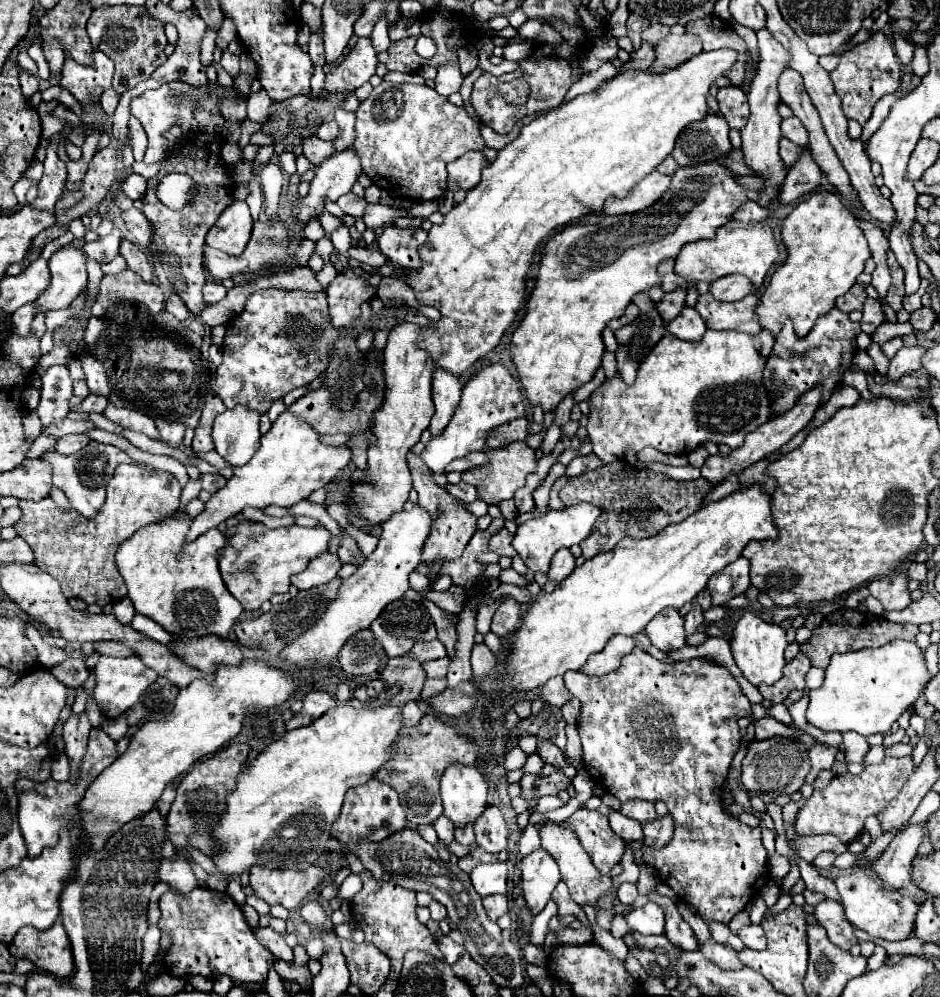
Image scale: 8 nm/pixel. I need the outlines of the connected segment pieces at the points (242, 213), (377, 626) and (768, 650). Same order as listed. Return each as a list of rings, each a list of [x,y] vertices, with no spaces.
[[[233,201],[209,229],[205,243],[209,247],[221,249],[227,255],[243,253],[251,237],[253,219],[245,201]]]
[[[399,599],[387,605],[387,609],[383,609],[383,613],[371,623],[371,631],[389,657],[405,655],[415,643],[437,637],[429,609],[409,599]]]
[[[747,613],[735,623],[735,639],[731,641],[733,659],[735,659],[737,667],[741,669],[743,677],[747,681],[751,681],[755,687],[761,683],[771,685],[771,683],[779,681],[779,677],[783,675],[783,667],[785,667],[785,659],[783,659],[785,647],[787,647],[785,631],[779,625],[771,625],[771,623],[763,621],[759,615]]]

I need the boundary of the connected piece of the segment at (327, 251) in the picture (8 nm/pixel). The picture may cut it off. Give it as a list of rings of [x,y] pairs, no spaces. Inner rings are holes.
[[[328,237],[321,238],[315,246],[315,252],[321,256],[325,263],[329,263],[330,255],[334,251],[334,246]]]

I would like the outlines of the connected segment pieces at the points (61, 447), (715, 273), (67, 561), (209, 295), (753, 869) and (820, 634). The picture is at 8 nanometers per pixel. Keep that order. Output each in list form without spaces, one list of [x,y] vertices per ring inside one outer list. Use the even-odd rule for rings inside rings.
[[[65,435],[61,439],[57,439],[55,443],[55,451],[57,453],[63,453],[63,455],[69,455],[69,453],[77,453],[79,449],[87,447],[91,439],[85,437],[85,435]]]
[[[727,221],[723,227],[717,229],[713,239],[699,239],[683,245],[683,249],[675,259],[675,273],[695,283],[715,281],[731,273],[741,273],[749,277],[755,287],[761,287],[767,271],[777,261],[777,257],[779,257],[779,249],[777,249],[773,231],[765,223],[743,225],[737,221]]]
[[[119,465],[107,485],[107,499],[95,519],[85,519],[75,509],[59,509],[53,499],[47,497],[37,503],[19,501],[23,515],[13,527],[33,549],[33,565],[53,575],[67,599],[77,597],[87,605],[95,603],[105,607],[127,595],[127,587],[115,571],[117,547],[143,525],[151,525],[175,513],[175,509],[179,509],[179,495],[181,485],[173,475],[165,471],[149,473],[135,465]]]
[[[209,281],[203,285],[203,299],[207,303],[217,303],[227,295],[227,289],[219,281]]]
[[[633,649],[627,657],[623,657],[621,665],[601,677],[587,677],[581,671],[569,671],[565,675],[565,687],[581,701],[581,719],[577,723],[577,731],[581,737],[581,745],[583,745],[583,763],[587,773],[593,777],[595,783],[601,783],[601,787],[605,791],[609,791],[611,795],[615,795],[619,801],[629,801],[629,797],[649,797],[649,801],[663,801],[669,809],[669,815],[673,817],[675,823],[675,839],[671,839],[671,843],[665,849],[647,849],[643,847],[643,859],[653,865],[659,871],[659,877],[663,883],[667,883],[681,901],[689,903],[691,907],[695,907],[701,917],[705,917],[705,921],[719,921],[719,923],[729,923],[739,911],[745,909],[751,898],[755,897],[759,890],[769,879],[768,854],[762,843],[762,834],[759,827],[747,827],[743,823],[739,823],[735,817],[727,815],[725,809],[721,807],[721,787],[727,779],[731,761],[741,745],[741,733],[739,733],[739,725],[737,725],[737,713],[751,713],[751,703],[749,699],[741,693],[739,683],[735,681],[735,677],[729,673],[729,669],[725,669],[723,665],[709,661],[709,659],[691,659],[691,661],[659,661],[655,657],[651,657],[649,653],[641,651],[641,649]]]
[[[837,609],[823,617],[821,625],[817,629],[813,629],[813,635],[809,641],[801,643],[801,653],[809,657],[813,667],[825,669],[831,661],[831,655],[835,655],[835,653],[847,653],[847,651],[857,651],[857,649],[865,649],[865,647],[879,647],[879,645],[887,645],[897,639],[915,641],[917,633],[919,633],[919,627],[915,627],[915,625],[889,623],[883,617],[875,617],[871,613],[859,613],[857,609]]]

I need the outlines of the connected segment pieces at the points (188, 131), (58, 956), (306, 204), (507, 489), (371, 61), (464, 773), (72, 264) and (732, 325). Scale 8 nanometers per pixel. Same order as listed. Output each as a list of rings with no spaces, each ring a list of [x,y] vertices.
[[[163,85],[163,87],[153,89],[153,91],[145,91],[143,95],[131,99],[131,115],[135,115],[141,121],[143,129],[145,129],[145,133],[149,137],[149,147],[147,147],[147,153],[145,153],[145,159],[143,159],[147,164],[157,163],[157,161],[161,161],[168,153],[172,152],[173,144],[161,137],[161,133],[165,129],[169,129],[169,125],[179,123],[187,137],[199,131],[199,125],[197,125],[197,121],[193,117],[193,111],[189,109],[189,97],[171,95],[169,85]]]
[[[57,923],[47,931],[37,931],[33,927],[21,927],[9,945],[9,951],[17,959],[29,959],[43,973],[51,973],[59,979],[71,977],[73,973],[73,953],[69,937],[63,923]]]
[[[353,149],[327,157],[323,165],[315,167],[309,193],[295,203],[291,211],[295,221],[307,225],[313,217],[319,217],[321,211],[325,211],[325,201],[337,201],[341,195],[349,193],[359,173],[361,161]]]
[[[515,441],[511,445],[505,445],[503,449],[489,449],[483,447],[483,451],[487,453],[487,465],[483,467],[475,467],[475,469],[467,469],[461,473],[461,479],[465,483],[471,483],[477,489],[477,497],[489,505],[497,505],[503,499],[511,499],[513,493],[525,485],[525,477],[529,473],[535,471],[537,463],[535,463],[535,451],[529,449],[523,441]]]
[[[369,37],[357,39],[355,49],[325,75],[323,89],[327,93],[353,93],[367,83],[377,69],[377,53]]]
[[[449,765],[441,777],[441,797],[443,797],[443,815],[453,821],[455,827],[465,827],[473,823],[487,807],[487,783],[475,767],[467,765]]]
[[[63,247],[49,259],[51,285],[43,297],[35,299],[35,313],[47,313],[51,309],[65,309],[87,285],[87,255],[81,249]]]
[[[709,293],[701,295],[695,309],[703,317],[707,329],[715,331],[741,331],[747,335],[757,335],[761,325],[755,315],[755,305],[759,303],[759,295],[747,295],[741,301],[717,301]]]

